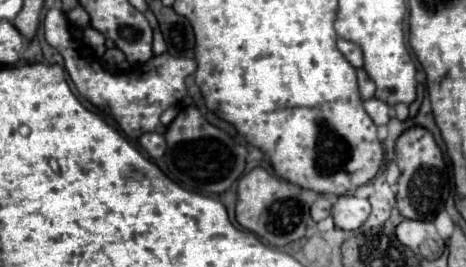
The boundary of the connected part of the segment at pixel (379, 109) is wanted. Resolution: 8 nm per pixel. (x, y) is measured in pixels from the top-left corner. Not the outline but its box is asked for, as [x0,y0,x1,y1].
[364,99,392,127]

